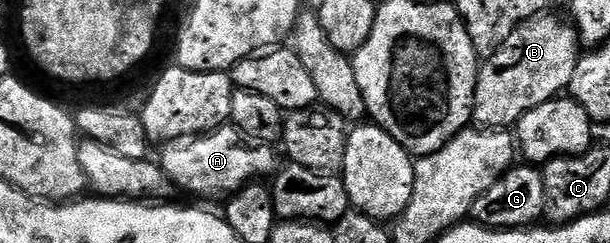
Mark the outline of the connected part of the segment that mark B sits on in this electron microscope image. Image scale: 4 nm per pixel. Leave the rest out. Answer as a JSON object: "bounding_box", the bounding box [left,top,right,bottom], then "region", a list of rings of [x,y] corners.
{"bounding_box":[472,16,578,130],"region":[[[541,16],[538,18],[531,18],[528,22],[521,22],[520,27],[516,29],[506,41],[497,48],[495,52],[487,55],[483,59],[480,75],[476,81],[476,91],[474,92],[474,108],[472,109],[472,122],[477,127],[485,130],[502,130],[505,128],[515,127],[518,120],[522,120],[522,116],[526,116],[526,112],[530,112],[530,108],[538,108],[538,104],[546,104],[551,98],[559,98],[565,93],[570,84],[570,80],[576,71],[576,63],[578,61],[578,53],[576,54],[576,46],[578,47],[578,35],[567,21],[559,22],[558,19],[552,18],[553,16]]]}

